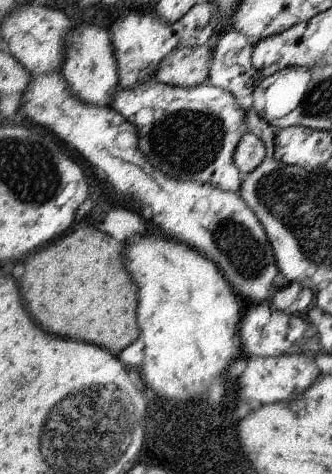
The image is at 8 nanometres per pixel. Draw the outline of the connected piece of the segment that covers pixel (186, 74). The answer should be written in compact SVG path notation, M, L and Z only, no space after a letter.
M180 47L163 58L154 77L169 86L195 88L209 78L213 62L214 54L209 47Z

